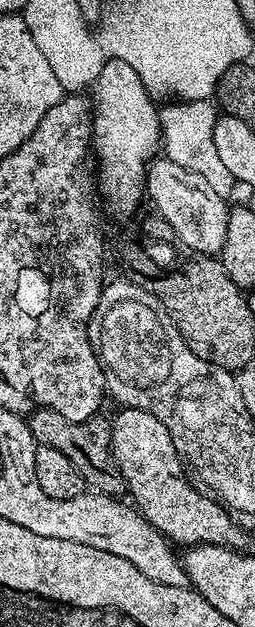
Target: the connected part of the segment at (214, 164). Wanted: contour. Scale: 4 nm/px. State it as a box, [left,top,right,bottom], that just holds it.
[158,99,236,197]

